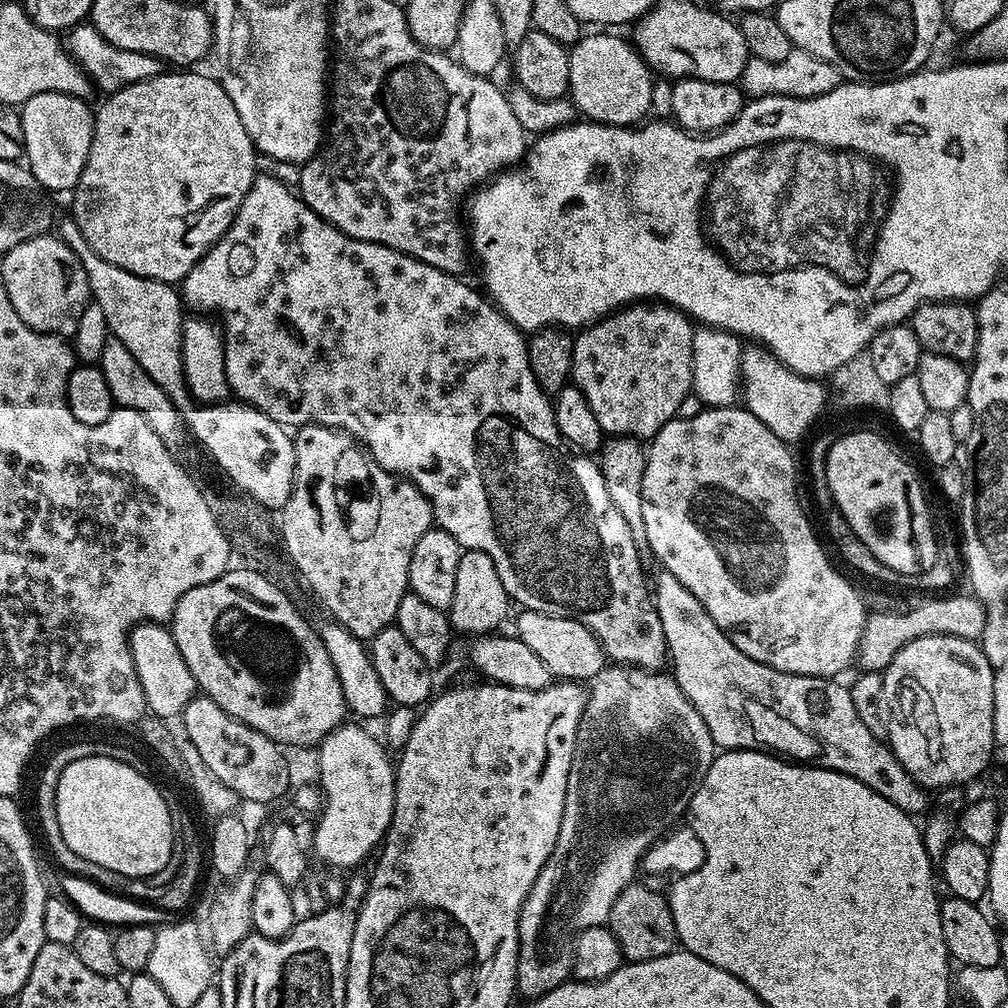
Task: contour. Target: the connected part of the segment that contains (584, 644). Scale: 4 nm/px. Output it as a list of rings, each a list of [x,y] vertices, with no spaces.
[[[527,610],[519,614],[521,616],[517,618],[514,629],[516,639],[526,642],[526,646],[546,662],[553,677],[564,682],[591,682],[605,667],[606,657],[598,638],[594,638],[592,631],[582,626],[582,622]]]

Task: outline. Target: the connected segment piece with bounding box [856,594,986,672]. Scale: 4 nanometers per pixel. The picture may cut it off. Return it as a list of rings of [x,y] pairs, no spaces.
[[[936,594],[933,600],[924,600],[913,606],[909,612],[876,612],[867,617],[862,630],[860,645],[856,651],[859,667],[866,672],[883,672],[890,666],[894,654],[902,650],[906,642],[914,642],[914,638],[923,636],[953,636],[963,640],[979,641],[986,614],[984,605],[975,595],[948,596],[952,594]]]

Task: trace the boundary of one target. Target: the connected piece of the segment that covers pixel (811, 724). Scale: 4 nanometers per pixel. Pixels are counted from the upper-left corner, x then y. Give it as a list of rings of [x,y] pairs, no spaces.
[[[663,570],[657,573],[656,582],[654,578],[654,603],[658,618],[662,618],[662,634],[666,634],[671,675],[675,676],[678,686],[682,686],[682,694],[694,702],[694,710],[702,714],[702,722],[706,722],[706,730],[710,730],[710,738],[714,738],[717,749],[759,750],[779,754],[792,762],[829,768],[850,778],[858,778],[862,786],[870,786],[874,794],[882,794],[882,798],[886,798],[886,802],[894,802],[898,810],[909,814],[929,811],[929,793],[918,781],[910,778],[887,743],[866,730],[862,718],[858,718],[858,710],[854,710],[847,683],[839,684],[839,679],[827,676],[790,674],[751,660],[738,650],[738,646],[734,646],[727,632],[714,622],[714,618],[710,618],[710,614],[706,614],[706,606],[702,606],[702,602],[698,602],[698,598],[694,598],[694,594],[690,594],[690,590],[674,578],[674,574]]]

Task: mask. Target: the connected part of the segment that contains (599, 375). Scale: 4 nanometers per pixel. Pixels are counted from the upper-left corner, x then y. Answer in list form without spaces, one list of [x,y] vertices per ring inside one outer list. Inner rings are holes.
[[[636,302],[627,305],[622,309],[617,309],[609,316],[605,316],[603,320],[597,320],[594,324],[581,329],[573,339],[572,345],[572,364],[571,364],[571,381],[573,385],[582,390],[586,400],[590,403],[590,408],[594,413],[594,418],[598,420],[598,424],[603,433],[613,436],[631,436],[639,440],[650,440],[656,436],[658,430],[666,424],[666,422],[677,417],[676,412],[682,400],[691,393],[693,382],[693,334],[695,332],[693,321],[678,309],[673,308],[663,302]]]

